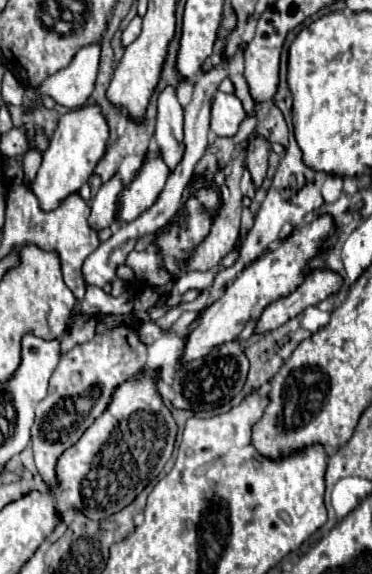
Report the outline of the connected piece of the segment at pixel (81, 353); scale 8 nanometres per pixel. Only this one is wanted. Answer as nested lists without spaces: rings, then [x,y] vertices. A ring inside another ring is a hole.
[[[122,325],[104,335],[96,335],[92,341],[76,345],[68,351],[50,377],[50,389],[46,399],[36,409],[36,421],[32,425],[34,461],[40,477],[48,487],[58,483],[56,461],[72,447],[82,433],[106,411],[112,401],[114,389],[142,371],[146,361],[146,345],[138,339],[138,333],[130,325]]]

